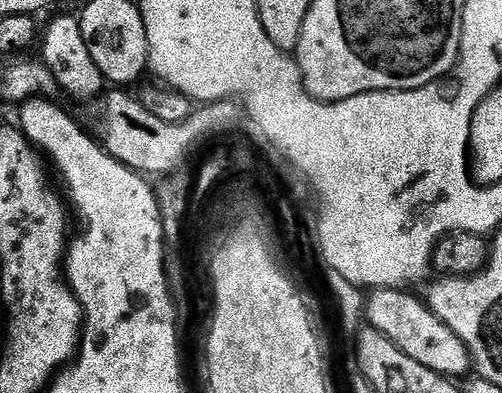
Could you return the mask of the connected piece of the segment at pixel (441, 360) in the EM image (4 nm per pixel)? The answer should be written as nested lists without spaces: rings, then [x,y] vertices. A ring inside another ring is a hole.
[[[378,287],[371,293],[373,295],[369,299],[367,297],[363,304],[363,314],[366,316],[367,326],[382,333],[382,337],[394,341],[394,345],[398,345],[398,349],[402,349],[402,353],[406,353],[406,357],[414,357],[414,361],[418,361],[418,365],[426,365],[426,369],[445,377],[457,377],[456,375],[464,375],[467,371],[473,370],[472,359],[468,355],[466,345],[428,308],[421,298],[420,300],[415,299],[414,296],[407,295],[409,293],[407,290],[399,287]]]

